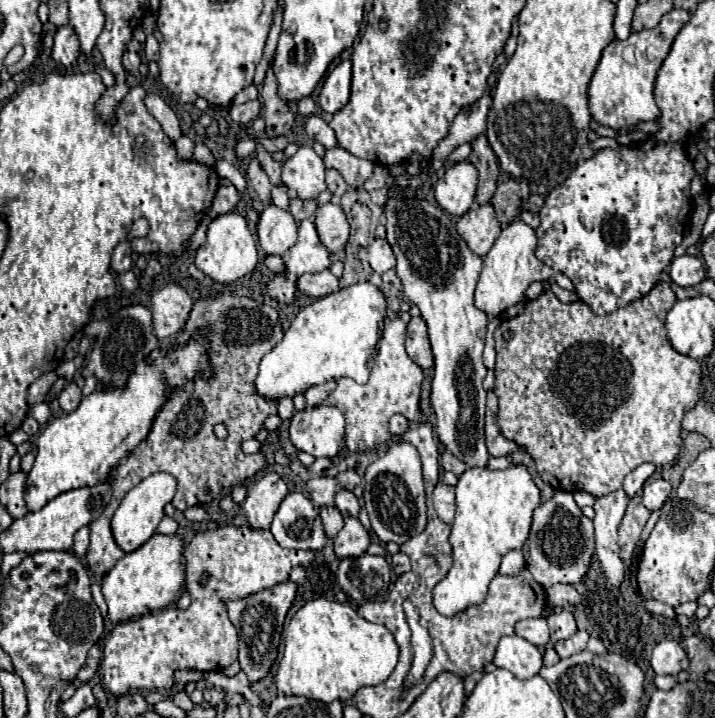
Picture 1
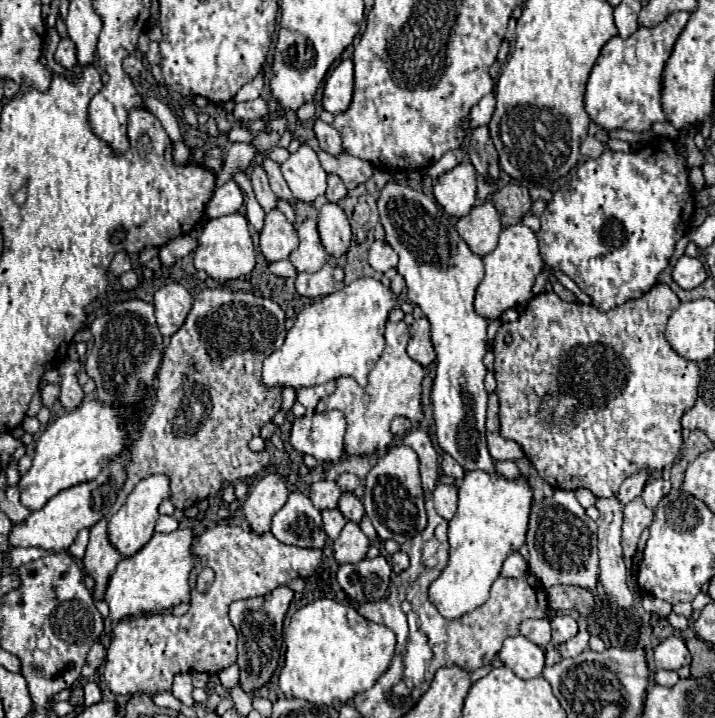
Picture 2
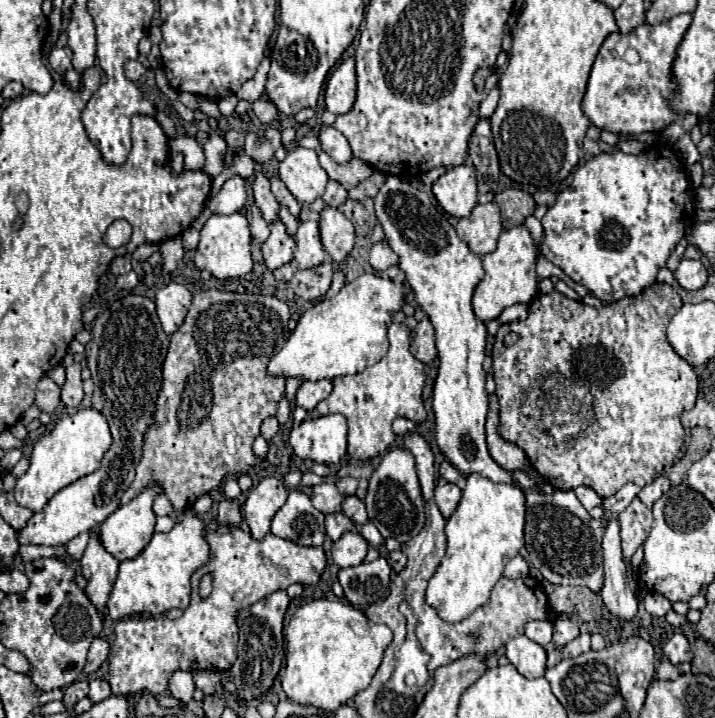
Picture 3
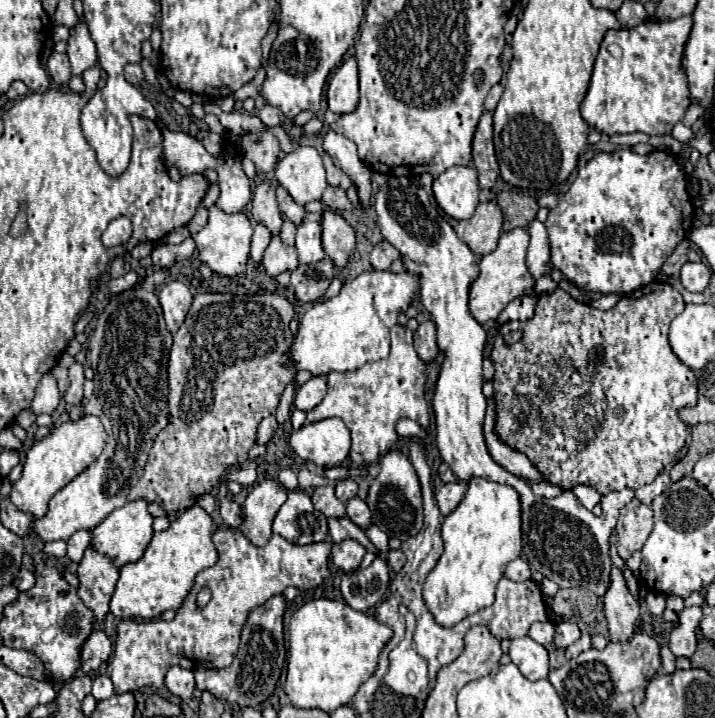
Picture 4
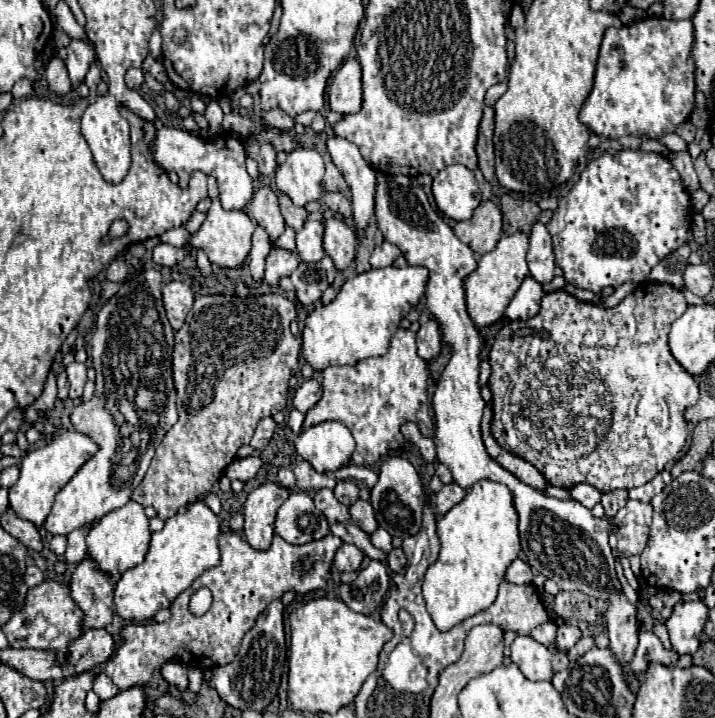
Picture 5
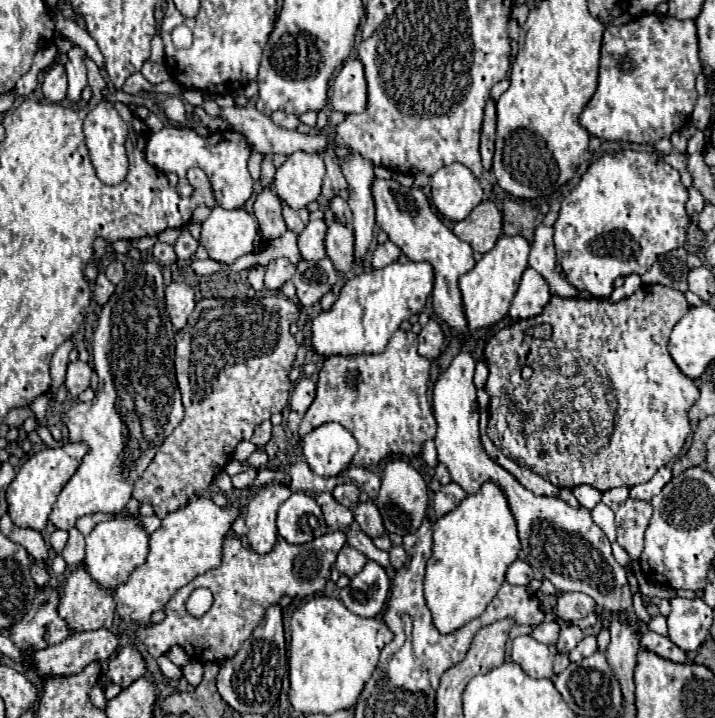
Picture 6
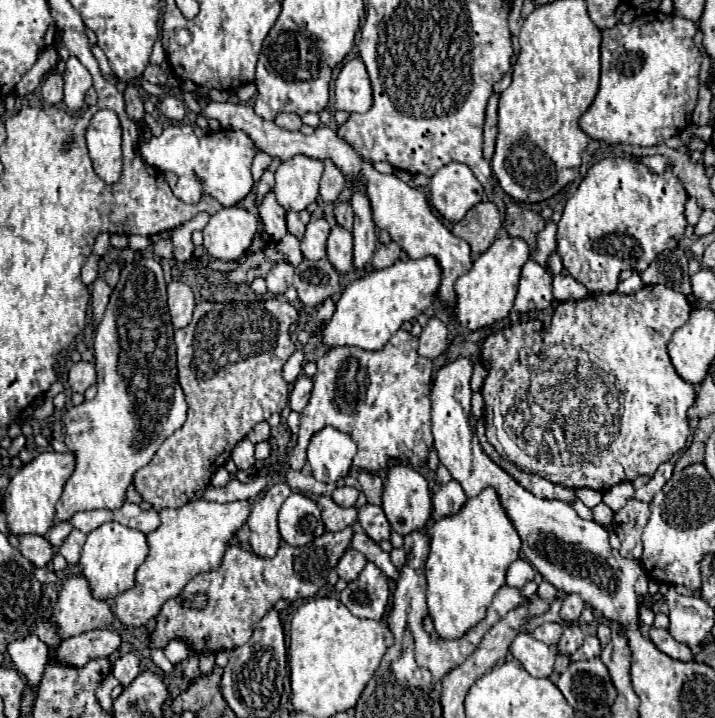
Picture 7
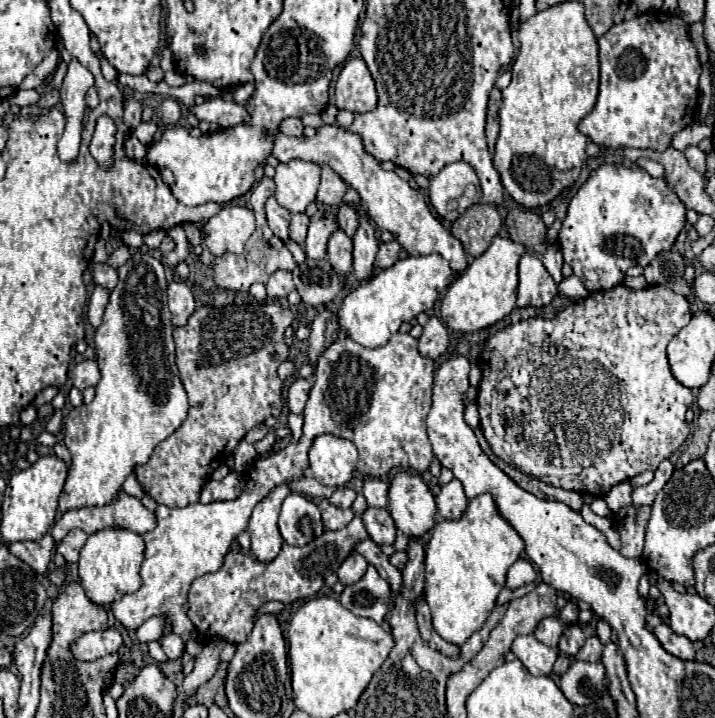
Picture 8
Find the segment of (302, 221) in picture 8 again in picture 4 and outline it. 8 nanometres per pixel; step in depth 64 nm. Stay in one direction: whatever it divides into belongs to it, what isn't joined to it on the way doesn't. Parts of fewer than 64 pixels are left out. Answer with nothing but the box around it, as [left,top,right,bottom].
[276,186,306,226]

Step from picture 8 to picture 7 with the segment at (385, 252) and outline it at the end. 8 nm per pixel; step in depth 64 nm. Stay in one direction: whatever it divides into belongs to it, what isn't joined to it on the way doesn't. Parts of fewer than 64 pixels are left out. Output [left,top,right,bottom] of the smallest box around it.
[372,242,400,270]

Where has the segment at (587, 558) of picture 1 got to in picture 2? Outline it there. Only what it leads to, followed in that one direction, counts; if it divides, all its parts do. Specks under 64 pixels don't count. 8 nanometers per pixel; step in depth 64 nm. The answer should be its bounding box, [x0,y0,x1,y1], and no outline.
[526,488,598,588]

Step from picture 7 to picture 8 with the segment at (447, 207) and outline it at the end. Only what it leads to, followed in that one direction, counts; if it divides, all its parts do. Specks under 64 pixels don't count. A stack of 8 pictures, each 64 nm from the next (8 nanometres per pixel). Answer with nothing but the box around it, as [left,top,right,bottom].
[428,162,482,222]

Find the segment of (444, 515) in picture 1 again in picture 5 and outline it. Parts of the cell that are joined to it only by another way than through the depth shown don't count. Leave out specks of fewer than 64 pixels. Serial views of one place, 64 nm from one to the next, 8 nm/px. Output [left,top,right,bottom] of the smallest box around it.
[436,482,466,516]

